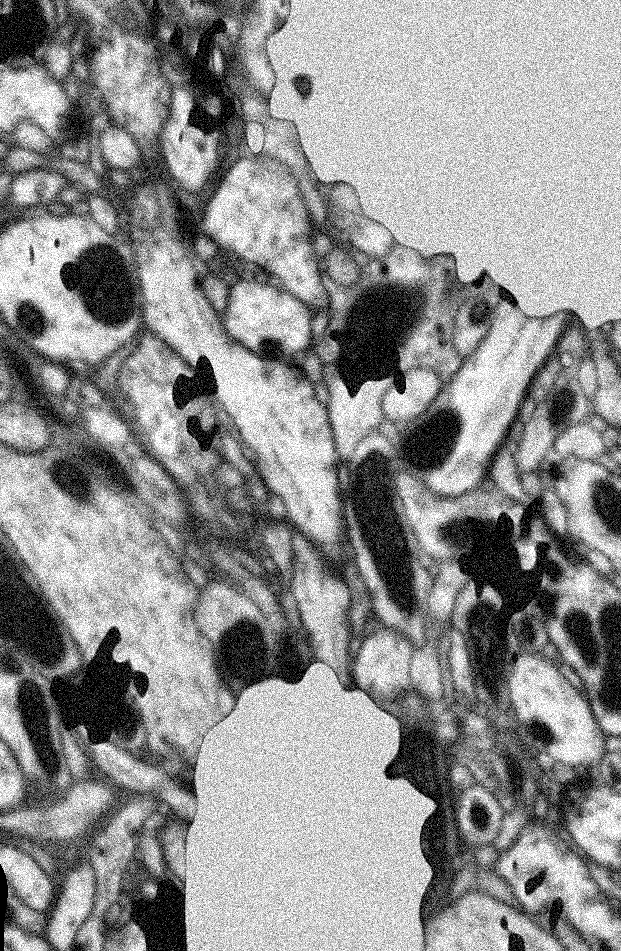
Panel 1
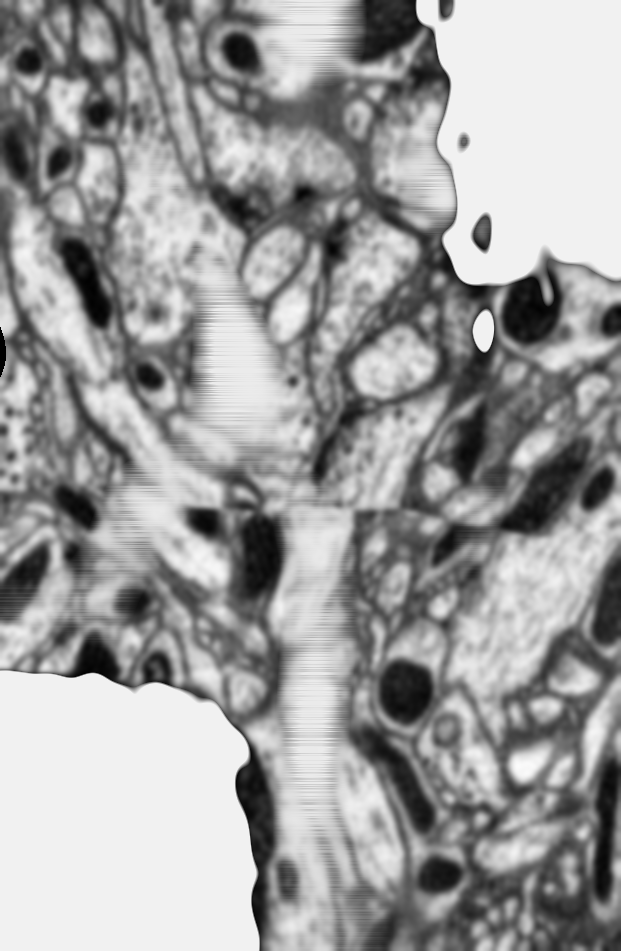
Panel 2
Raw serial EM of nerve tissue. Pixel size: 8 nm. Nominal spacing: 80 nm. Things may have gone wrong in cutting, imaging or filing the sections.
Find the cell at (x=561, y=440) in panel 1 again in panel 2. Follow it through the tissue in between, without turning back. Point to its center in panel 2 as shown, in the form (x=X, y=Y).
(x=6, y=537)

